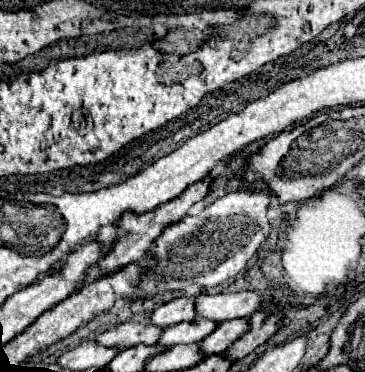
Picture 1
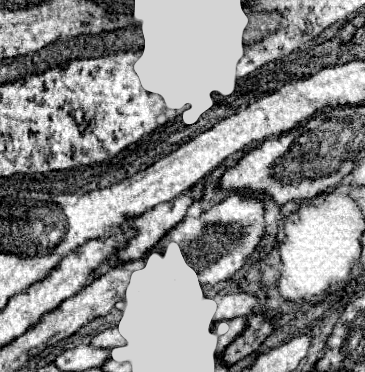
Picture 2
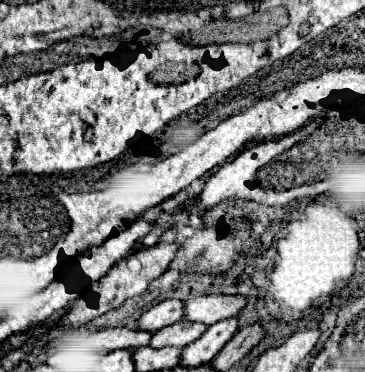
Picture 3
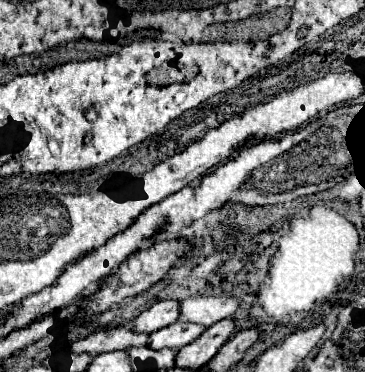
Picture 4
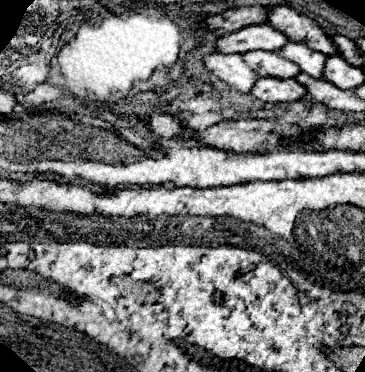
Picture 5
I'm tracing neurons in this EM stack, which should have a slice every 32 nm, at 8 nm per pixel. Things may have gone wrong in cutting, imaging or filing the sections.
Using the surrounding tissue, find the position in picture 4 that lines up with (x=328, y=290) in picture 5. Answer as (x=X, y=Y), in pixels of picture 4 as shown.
(x=4, y=175)

